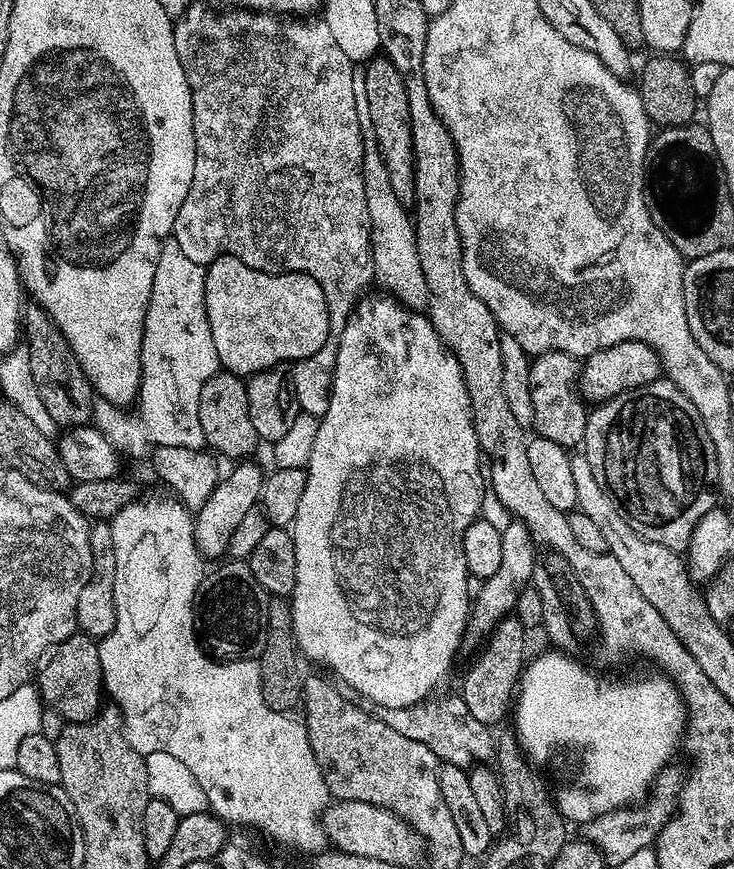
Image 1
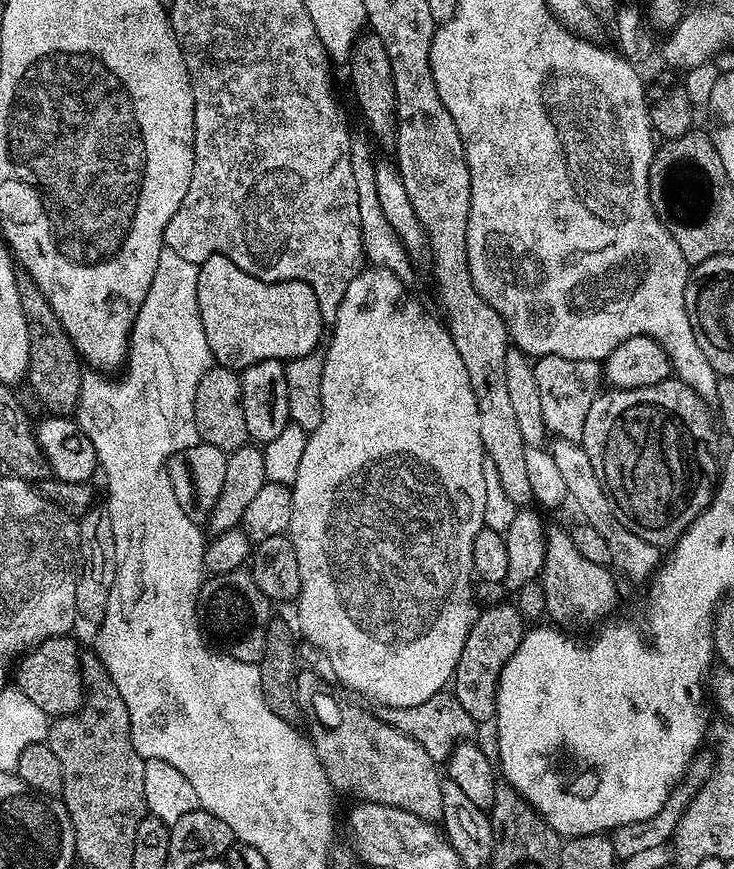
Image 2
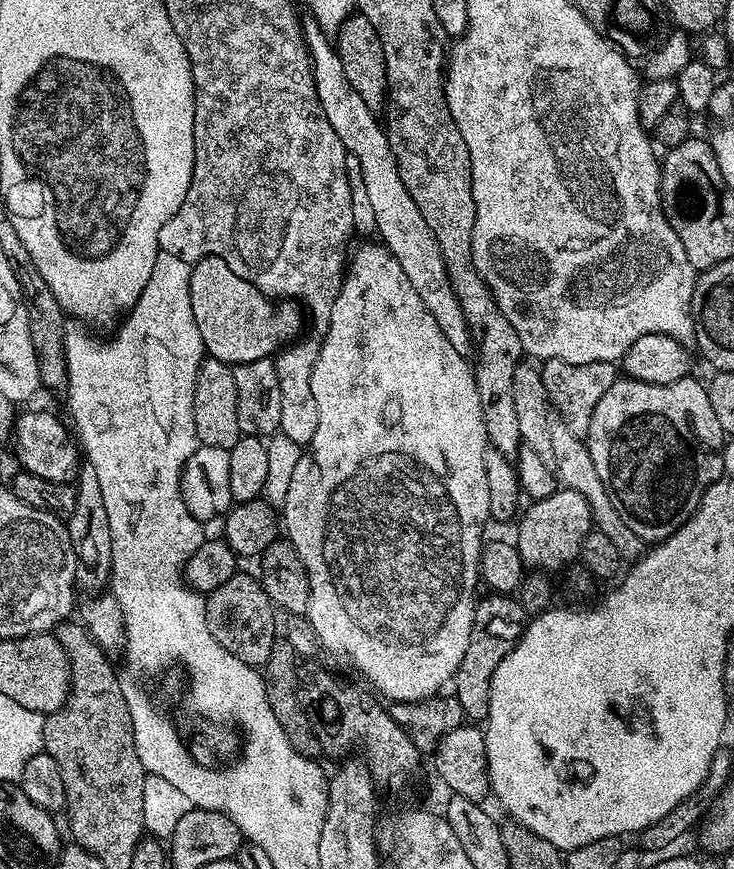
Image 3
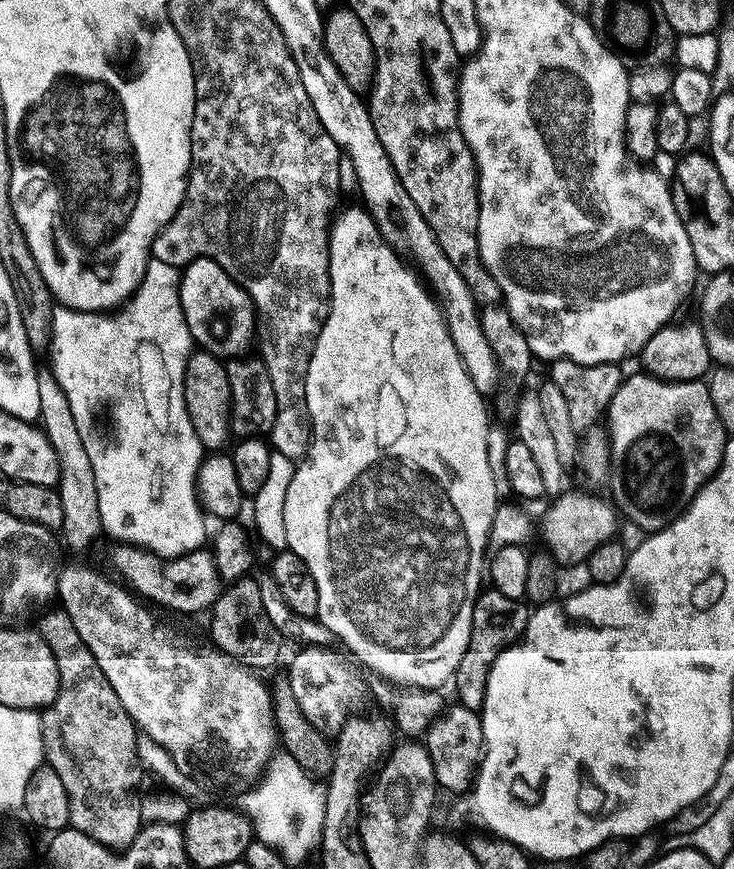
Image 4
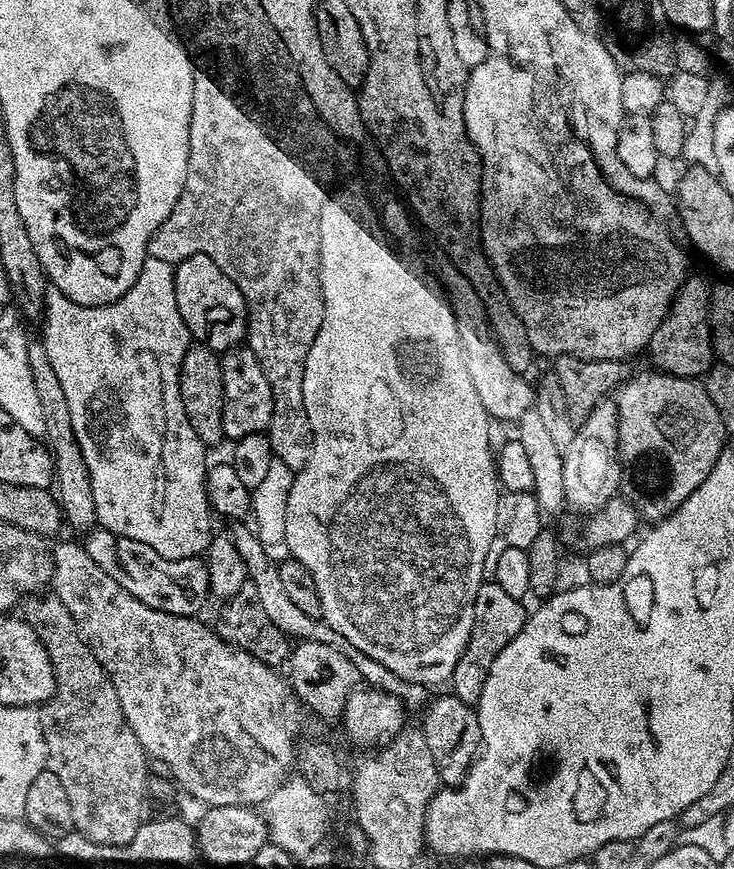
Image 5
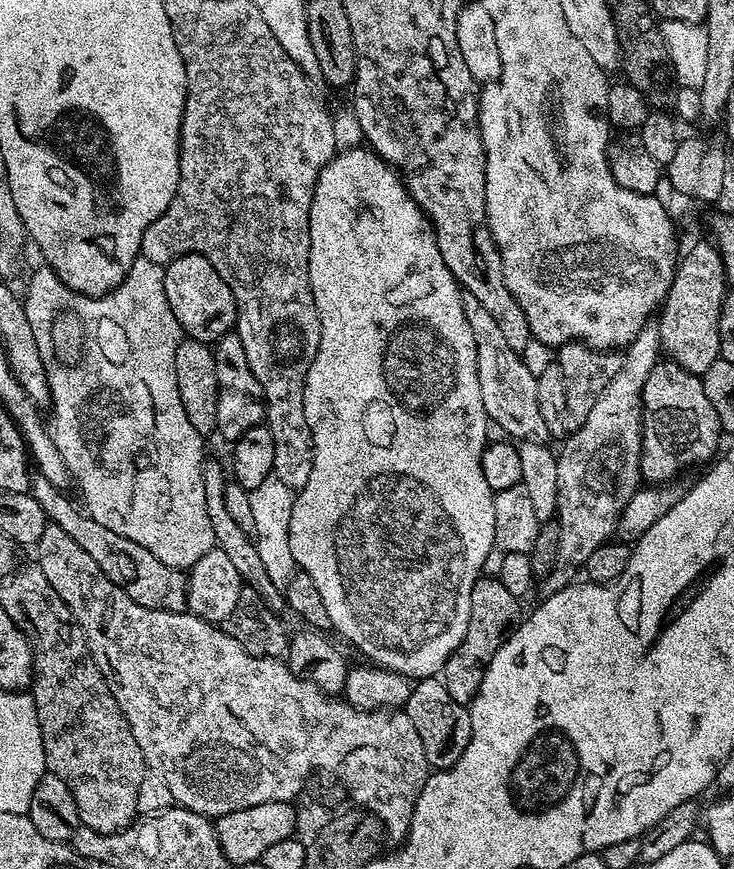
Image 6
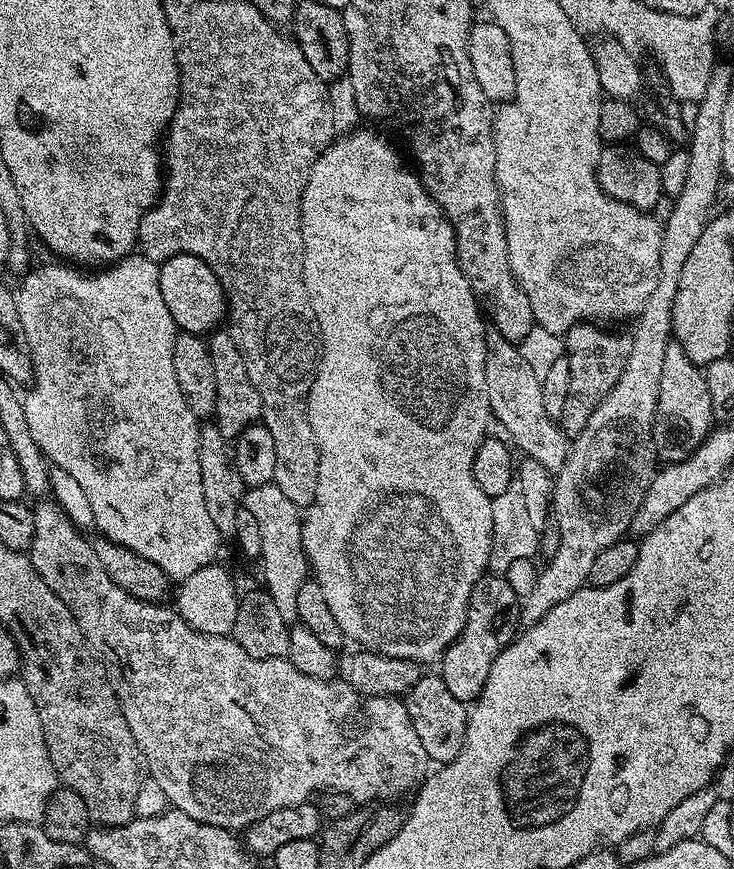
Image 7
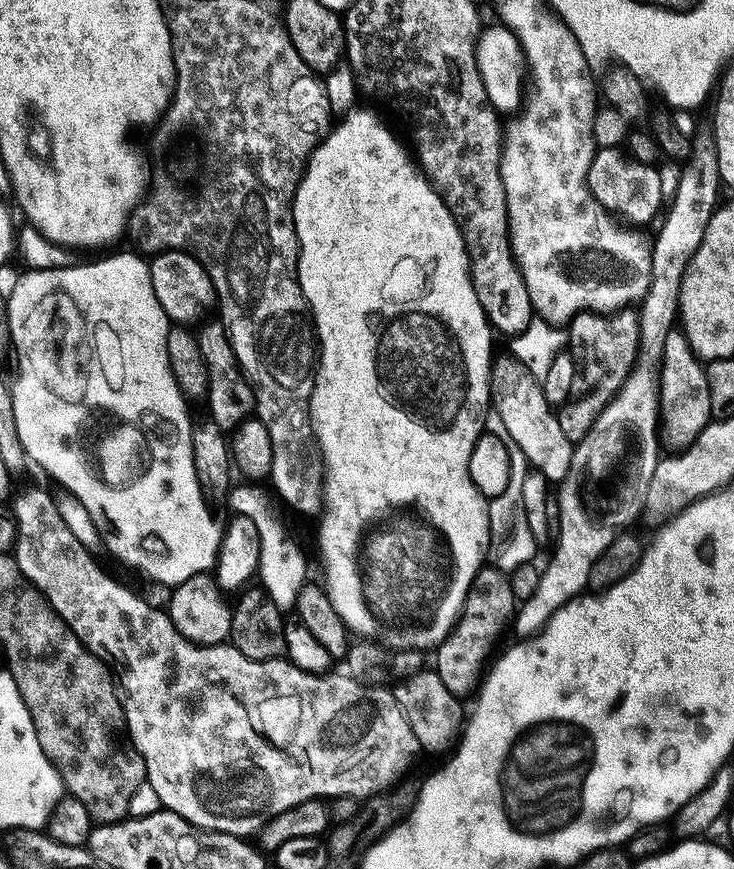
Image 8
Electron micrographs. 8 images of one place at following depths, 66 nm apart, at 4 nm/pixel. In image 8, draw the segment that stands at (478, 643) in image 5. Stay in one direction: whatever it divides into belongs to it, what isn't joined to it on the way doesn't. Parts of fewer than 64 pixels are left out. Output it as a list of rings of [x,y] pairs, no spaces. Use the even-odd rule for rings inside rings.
[[[493,566],[480,567],[466,594],[464,605],[452,626],[452,631],[434,649],[434,655],[436,655],[434,670],[438,678],[442,678],[446,690],[462,698],[472,687],[472,691],[477,687],[485,667],[484,659],[488,656],[488,650],[495,642],[500,630],[507,629],[511,625],[517,607],[518,601],[512,589],[509,573],[502,572]]]

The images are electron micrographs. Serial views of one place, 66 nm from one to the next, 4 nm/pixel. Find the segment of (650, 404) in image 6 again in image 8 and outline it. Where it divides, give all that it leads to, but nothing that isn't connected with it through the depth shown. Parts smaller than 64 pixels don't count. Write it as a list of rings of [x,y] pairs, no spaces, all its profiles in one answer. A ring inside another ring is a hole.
[[[680,330],[666,334],[666,346],[658,365],[658,402],[662,411],[662,436],[672,450],[689,448],[713,419],[705,365]]]

